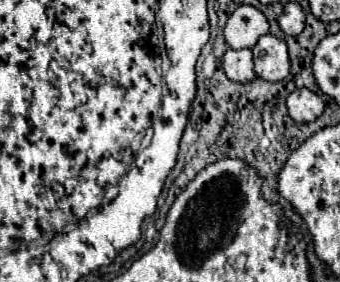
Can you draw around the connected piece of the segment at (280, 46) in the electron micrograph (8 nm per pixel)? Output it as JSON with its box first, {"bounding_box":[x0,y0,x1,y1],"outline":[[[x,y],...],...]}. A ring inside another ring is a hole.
{"bounding_box":[253,34,291,82],"outline":[[[265,34],[253,48],[255,56],[255,74],[259,78],[267,78],[269,82],[281,82],[291,72],[289,48],[285,40],[275,38],[273,34]]]}

